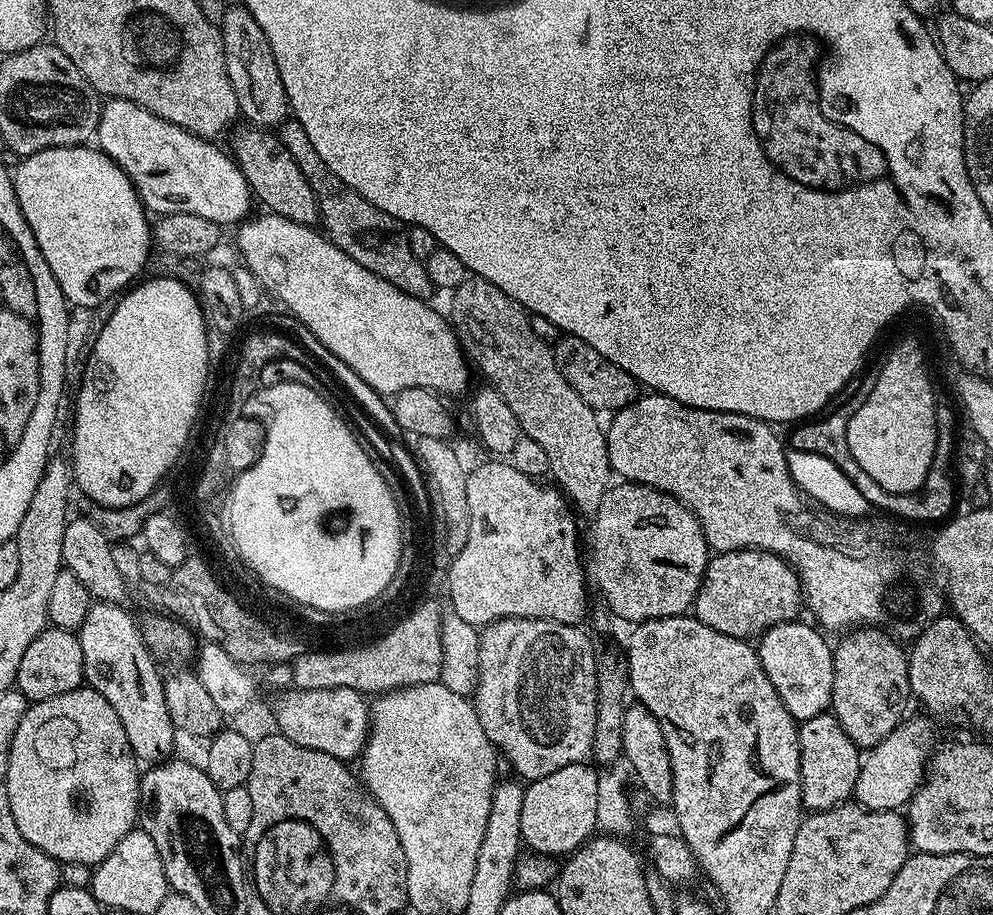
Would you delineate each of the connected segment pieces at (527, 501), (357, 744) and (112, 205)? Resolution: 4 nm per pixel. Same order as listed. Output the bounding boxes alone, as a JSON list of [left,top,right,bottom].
[[446,462,589,626],[275,688,370,762],[12,144,154,308]]

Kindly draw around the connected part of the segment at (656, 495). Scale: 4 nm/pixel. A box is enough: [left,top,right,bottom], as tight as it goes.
[592,482,710,622]

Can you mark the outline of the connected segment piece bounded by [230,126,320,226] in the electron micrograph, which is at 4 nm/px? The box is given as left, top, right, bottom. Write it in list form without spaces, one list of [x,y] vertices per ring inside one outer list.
[[[244,126],[244,129],[232,140],[231,155],[242,174],[248,180],[253,197],[265,204],[269,213],[285,216],[299,224],[315,225],[320,218],[320,207],[316,201],[310,182],[306,182],[306,174],[298,170],[298,162],[294,162],[290,150],[282,146],[279,135],[267,128]]]

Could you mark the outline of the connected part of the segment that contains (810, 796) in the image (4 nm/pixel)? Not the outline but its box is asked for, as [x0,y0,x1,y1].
[800,711,862,813]

